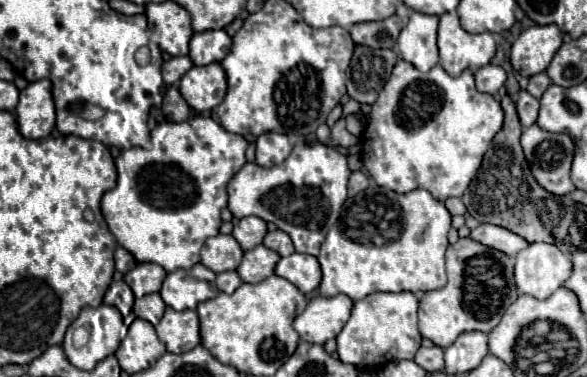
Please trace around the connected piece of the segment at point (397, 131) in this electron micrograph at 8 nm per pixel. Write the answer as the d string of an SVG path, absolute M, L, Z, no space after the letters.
M399 59L387 85L381 89L377 101L371 105L371 115L363 129L363 165L379 187L395 193L409 193L413 189L427 189L437 201L461 197L479 171L495 133L503 127L504 113L501 103L475 89L475 79L469 69L459 77L451 77L441 65L421 73L411 63Z

